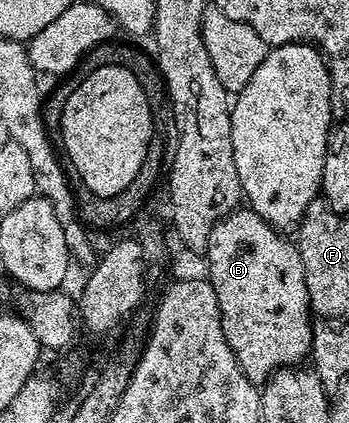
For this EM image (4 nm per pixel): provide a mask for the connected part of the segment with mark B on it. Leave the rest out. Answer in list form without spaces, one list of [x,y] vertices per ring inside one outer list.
[[[237,208],[216,223],[206,247],[206,277],[218,296],[222,332],[244,375],[257,384],[267,382],[275,370],[282,370],[286,366],[299,367],[303,363],[300,361],[303,358],[305,361],[312,352],[314,318],[308,305],[306,272],[302,272],[302,260],[296,250],[295,241],[287,242],[284,238],[287,237],[266,224],[266,220],[262,220],[262,216],[255,214],[251,208]]]

